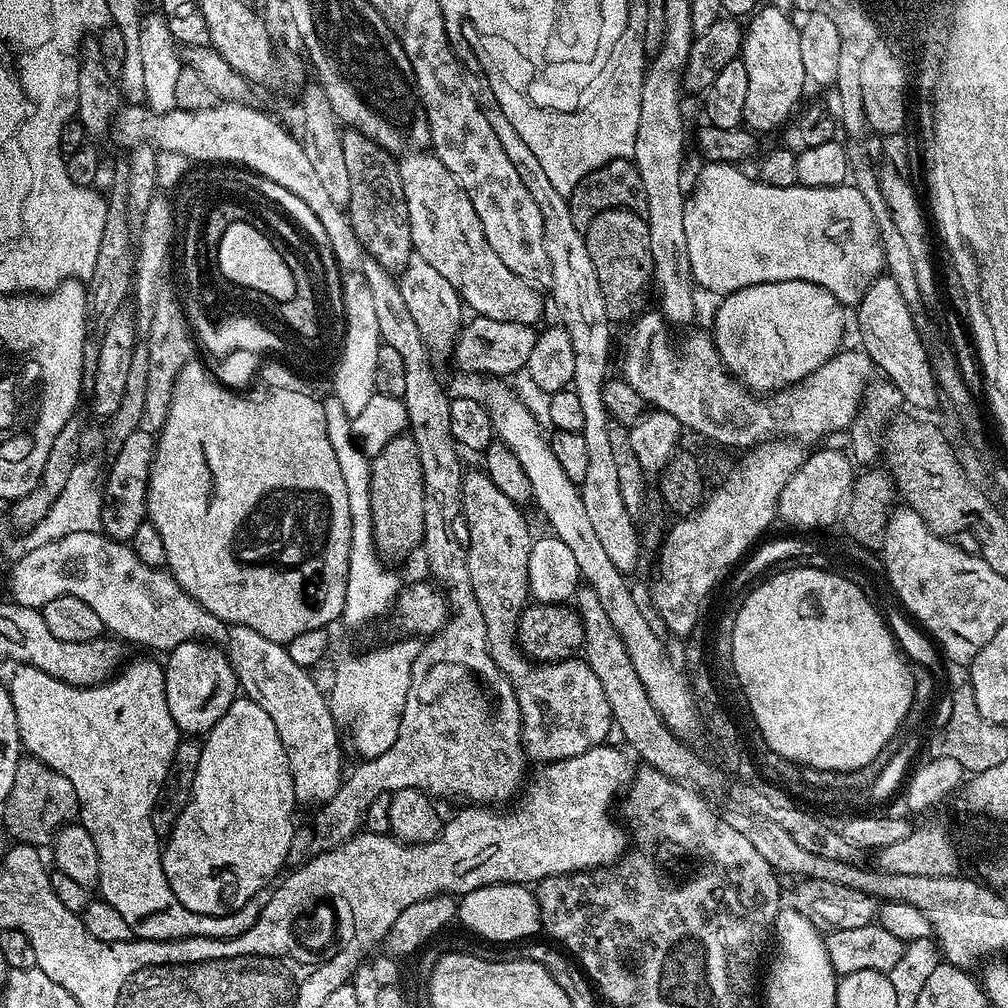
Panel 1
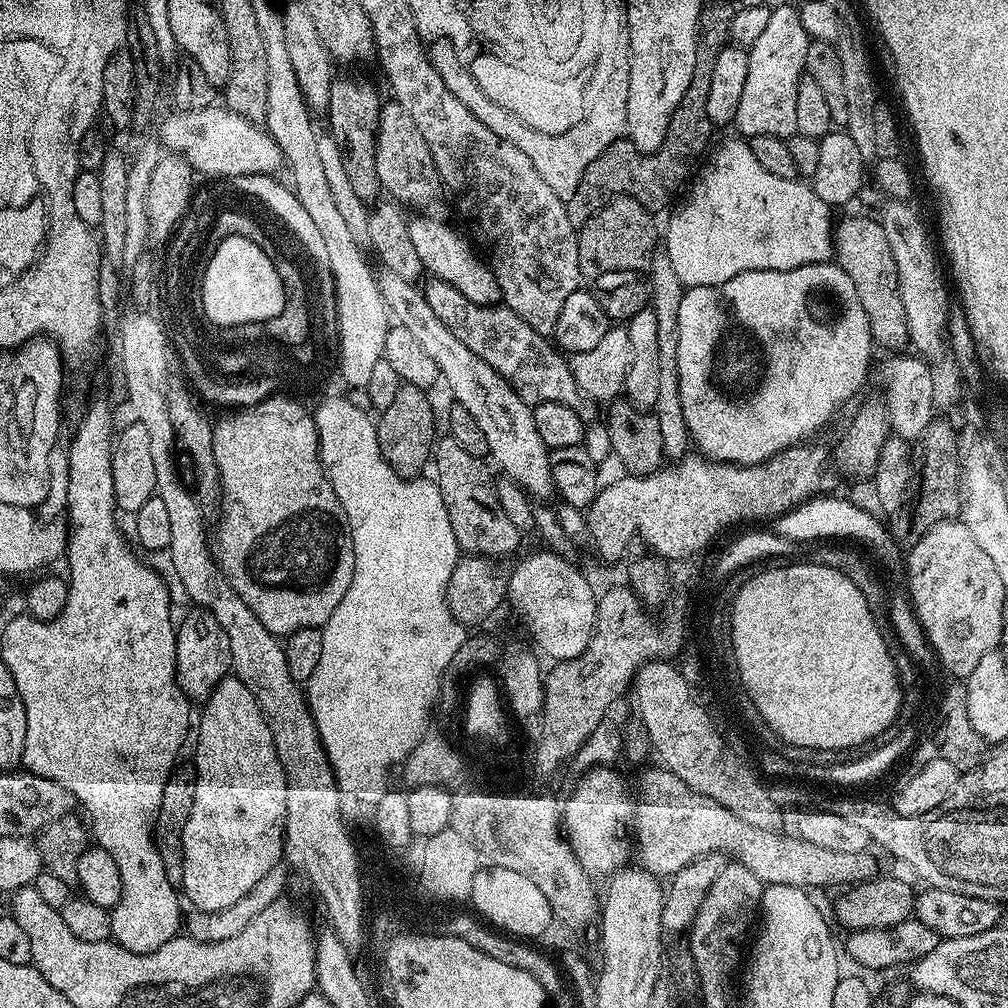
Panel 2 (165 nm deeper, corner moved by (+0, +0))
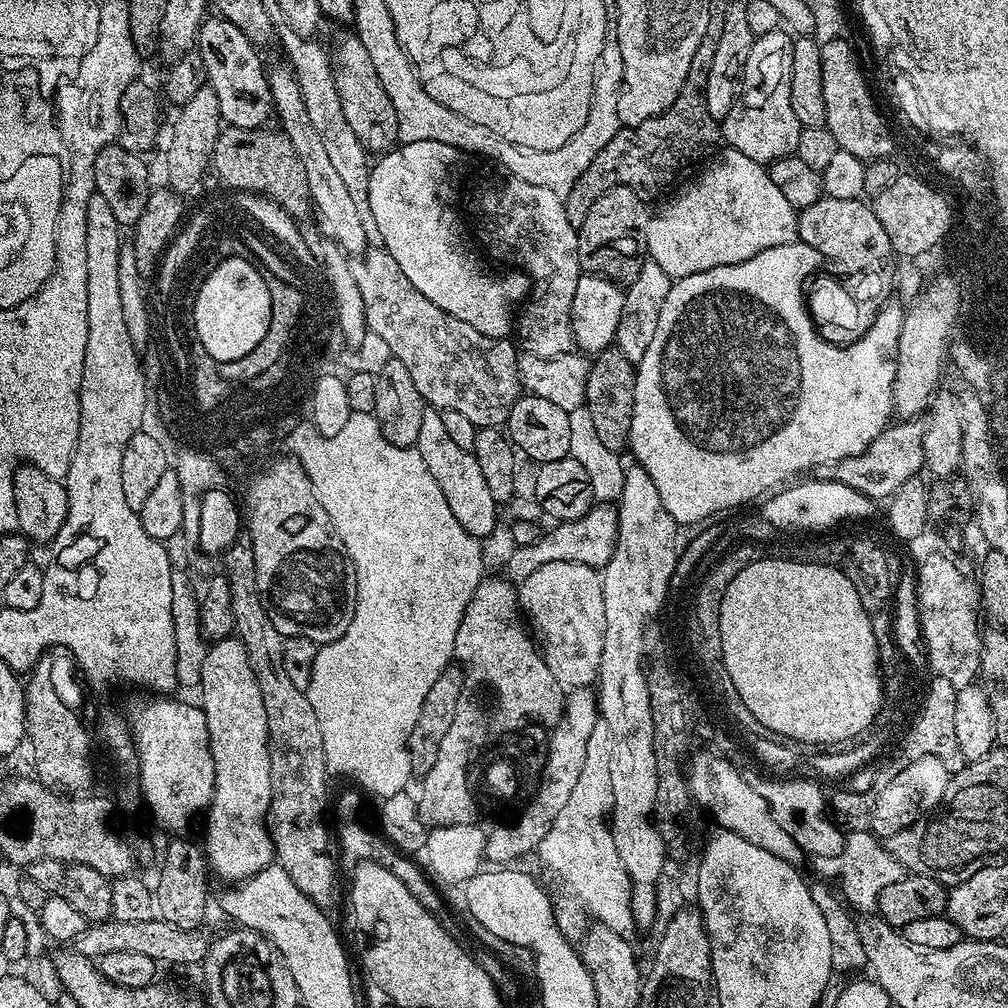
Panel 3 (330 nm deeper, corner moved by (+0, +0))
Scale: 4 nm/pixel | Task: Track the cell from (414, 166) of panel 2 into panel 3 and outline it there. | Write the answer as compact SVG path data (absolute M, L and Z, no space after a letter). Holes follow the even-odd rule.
M355 34L340 36L330 44L330 55L346 122L350 122L354 134L358 134L369 153L389 151L400 140L398 114L395 113L394 102L390 102L390 94L386 94L386 86L382 86L378 78L378 70L374 70L374 61L370 59L366 46L362 46L359 36Z

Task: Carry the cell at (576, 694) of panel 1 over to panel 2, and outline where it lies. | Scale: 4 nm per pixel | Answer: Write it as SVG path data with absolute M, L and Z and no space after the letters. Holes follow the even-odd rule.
M449 434L441 435L435 441L434 464L435 460L436 476L434 475L434 480L440 486L442 502L446 506L446 514L450 518L450 526L454 530L456 543L468 554L489 558L504 558L500 556L510 555L519 546L522 533L519 528L514 526L514 522L510 522L510 518L506 518L506 514L502 510L502 502L498 502L496 480L494 476L488 473L487 463L483 459L471 455L469 451L464 450Z

